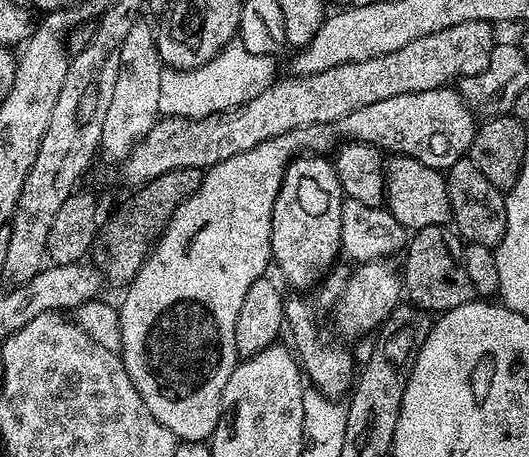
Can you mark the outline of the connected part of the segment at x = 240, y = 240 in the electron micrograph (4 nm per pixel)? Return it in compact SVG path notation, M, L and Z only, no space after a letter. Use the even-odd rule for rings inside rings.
M446 86L395 94L395 98L383 98L383 102L371 102L371 106L351 110L351 114L334 124L308 124L287 130L287 134L259 142L259 146L251 146L251 150L243 150L243 154L219 162L202 175L199 190L175 210L161 239L153 245L143 266L124 289L125 301L119 304L120 358L151 414L155 414L158 422L167 426L178 441L208 441L221 420L223 390L227 390L227 378L231 378L239 363L235 350L235 322L239 319L239 310L243 310L243 298L251 282L270 271L275 198L279 198L289 163L302 154L332 153L339 142L362 140L365 144L374 144L382 153L410 156L423 162L423 166L448 170L468 153L479 127L478 121L473 121L472 110L455 89Z

